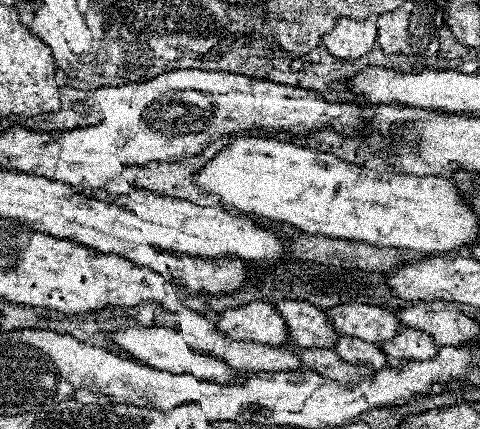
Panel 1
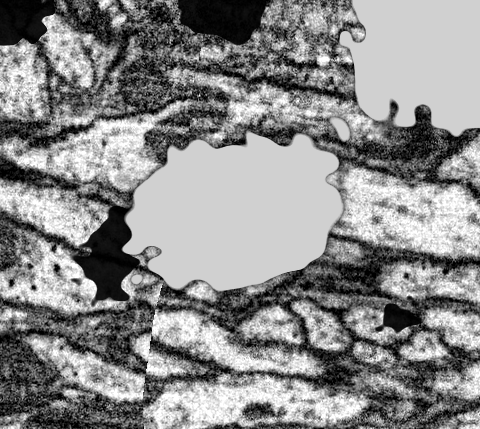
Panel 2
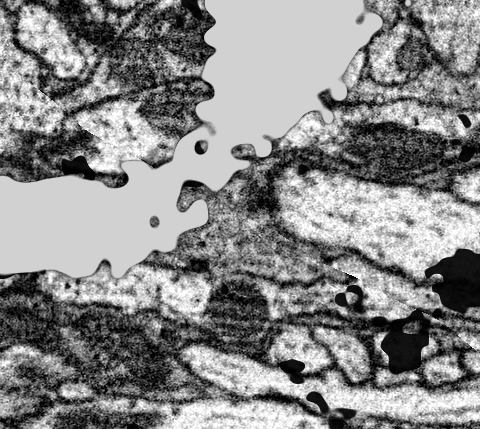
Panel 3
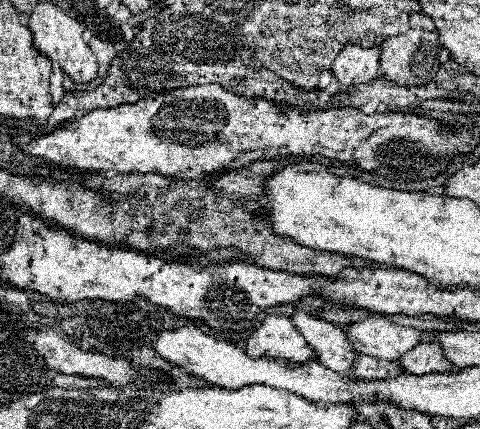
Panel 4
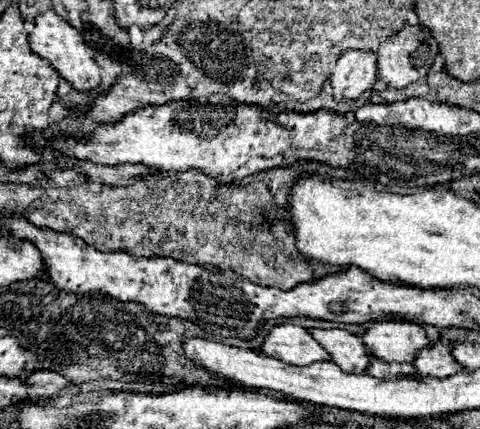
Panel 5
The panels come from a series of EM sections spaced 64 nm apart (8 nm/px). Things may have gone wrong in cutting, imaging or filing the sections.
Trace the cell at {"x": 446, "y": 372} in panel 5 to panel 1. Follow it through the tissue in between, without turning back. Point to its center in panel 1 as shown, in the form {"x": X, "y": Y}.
{"x": 412, "y": 344}

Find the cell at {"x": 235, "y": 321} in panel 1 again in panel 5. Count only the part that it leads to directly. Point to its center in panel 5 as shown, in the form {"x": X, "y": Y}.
{"x": 293, "y": 345}

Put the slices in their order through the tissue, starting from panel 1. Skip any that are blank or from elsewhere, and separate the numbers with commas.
1, 2, 4, 3, 5

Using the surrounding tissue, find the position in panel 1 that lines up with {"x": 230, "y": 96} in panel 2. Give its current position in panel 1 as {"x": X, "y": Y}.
{"x": 223, "y": 95}

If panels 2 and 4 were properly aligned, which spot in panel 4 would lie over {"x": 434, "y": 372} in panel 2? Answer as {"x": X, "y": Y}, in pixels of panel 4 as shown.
{"x": 433, "y": 385}

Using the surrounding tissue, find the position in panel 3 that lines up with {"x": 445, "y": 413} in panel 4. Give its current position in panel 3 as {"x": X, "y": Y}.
{"x": 458, "y": 421}

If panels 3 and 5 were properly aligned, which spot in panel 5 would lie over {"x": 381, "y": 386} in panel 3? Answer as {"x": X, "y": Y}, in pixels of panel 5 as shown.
{"x": 370, "y": 377}

